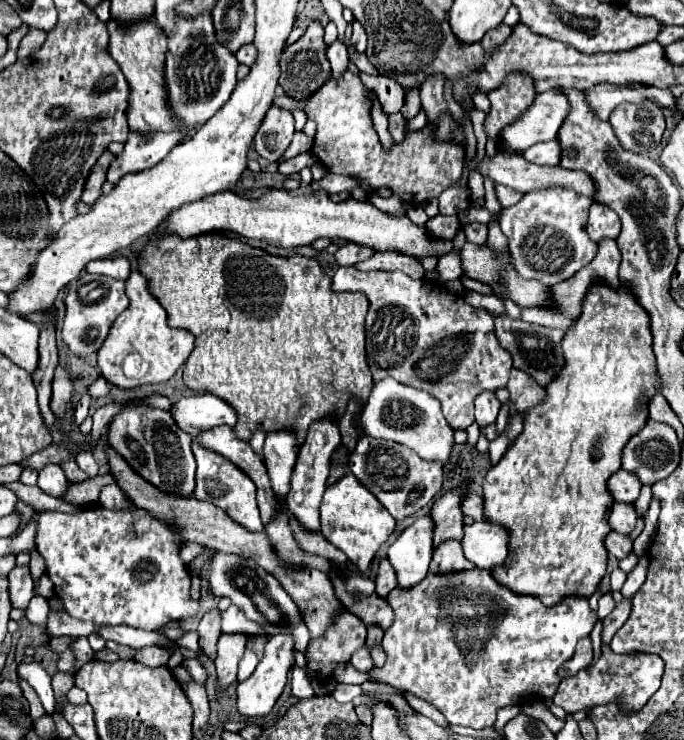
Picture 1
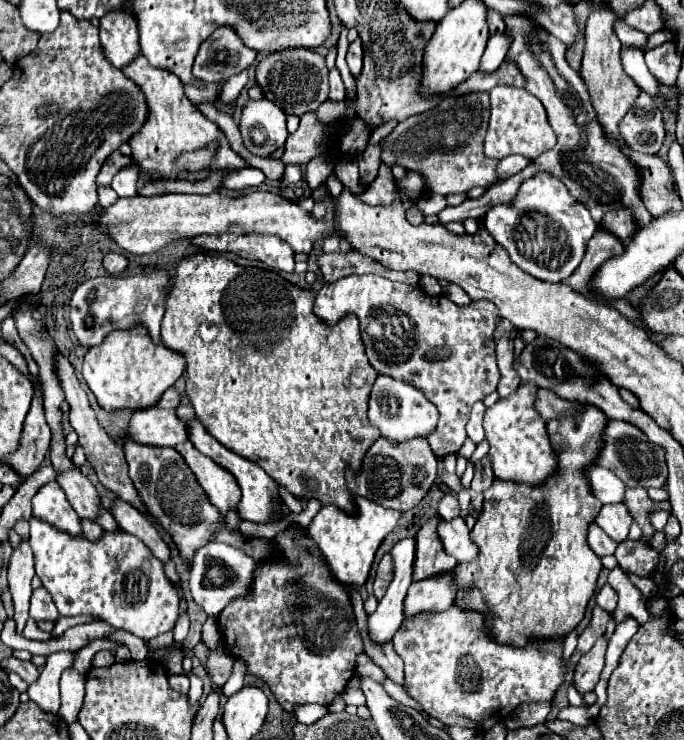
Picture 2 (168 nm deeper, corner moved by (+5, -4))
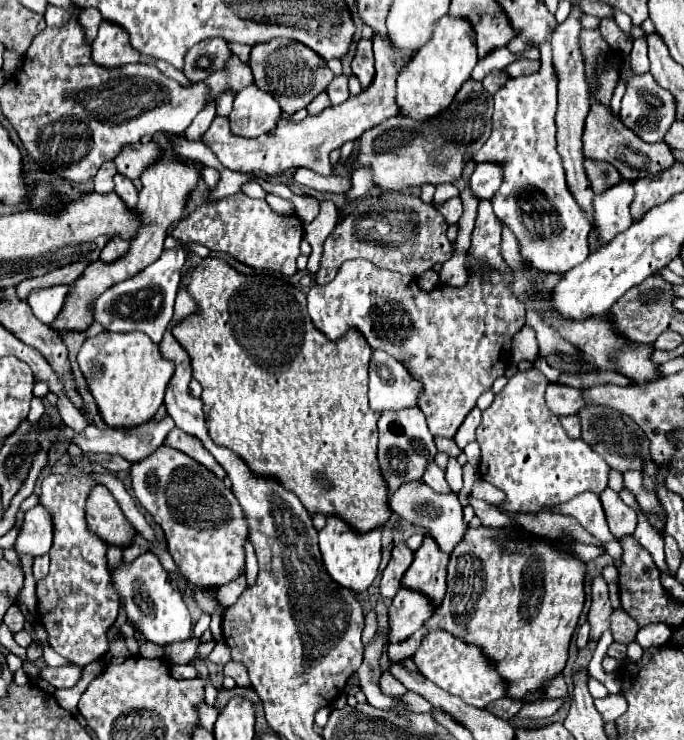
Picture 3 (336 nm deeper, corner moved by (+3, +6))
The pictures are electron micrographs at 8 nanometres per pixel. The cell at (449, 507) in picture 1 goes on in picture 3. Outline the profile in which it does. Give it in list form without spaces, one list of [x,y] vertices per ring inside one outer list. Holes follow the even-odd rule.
[[[425,537],[423,545],[415,551],[415,559],[403,575],[403,587],[423,593],[437,609],[445,597],[445,575],[447,575],[447,553],[443,553],[431,537]]]

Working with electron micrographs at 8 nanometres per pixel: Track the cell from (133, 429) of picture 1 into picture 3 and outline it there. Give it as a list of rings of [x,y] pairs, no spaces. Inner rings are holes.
[[[163,445],[147,459],[131,465],[131,479],[133,479],[135,497],[161,525],[169,553],[173,555],[177,567],[189,581],[197,583],[199,587],[217,589],[245,573],[245,543],[249,541],[245,513],[239,507],[239,501],[235,499],[231,489],[225,487],[225,483],[217,479],[209,469],[195,463],[185,453]]]

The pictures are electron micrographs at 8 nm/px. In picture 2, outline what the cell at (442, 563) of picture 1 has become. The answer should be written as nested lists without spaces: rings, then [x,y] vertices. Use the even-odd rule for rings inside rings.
[[[453,571],[433,575],[433,579],[415,581],[405,599],[405,615],[415,615],[419,611],[445,611],[453,603],[455,591],[457,585],[453,583]]]

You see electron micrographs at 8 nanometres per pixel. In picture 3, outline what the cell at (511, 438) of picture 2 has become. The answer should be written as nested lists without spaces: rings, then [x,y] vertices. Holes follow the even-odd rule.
[[[535,367],[515,373],[507,387],[495,395],[493,405],[483,411],[477,429],[477,443],[481,447],[479,473],[483,481],[505,493],[505,501],[497,505],[505,515],[539,513],[583,491],[601,493],[607,487],[611,467],[583,439],[571,439],[565,433],[559,419],[545,405],[547,385],[547,377]]]

